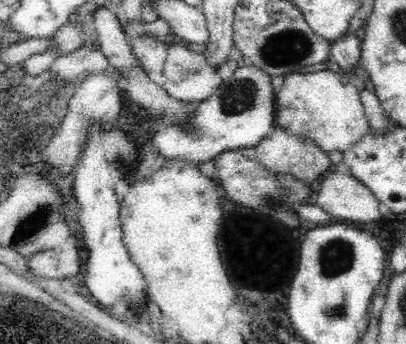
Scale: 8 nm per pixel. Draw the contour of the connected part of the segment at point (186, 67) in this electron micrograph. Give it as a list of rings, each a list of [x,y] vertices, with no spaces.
[[[178,43],[167,48],[163,74],[165,91],[171,97],[187,103],[205,101],[220,83],[216,69],[204,60],[202,54],[192,54]]]

